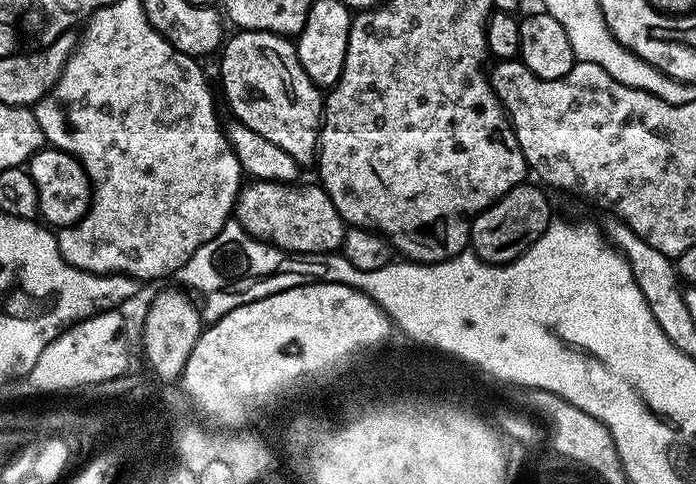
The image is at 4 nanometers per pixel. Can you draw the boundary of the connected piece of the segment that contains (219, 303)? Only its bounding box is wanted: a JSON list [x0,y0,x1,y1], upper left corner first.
[183,222,337,322]

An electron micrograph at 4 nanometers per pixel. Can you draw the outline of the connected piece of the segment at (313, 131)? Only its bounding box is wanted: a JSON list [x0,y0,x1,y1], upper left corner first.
[220,29,324,166]

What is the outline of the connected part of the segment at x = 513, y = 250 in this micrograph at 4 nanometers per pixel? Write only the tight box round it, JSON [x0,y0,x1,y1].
[471,182,553,265]

